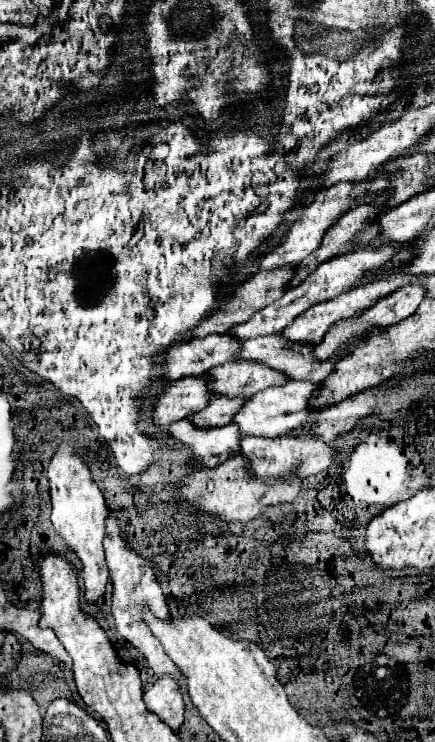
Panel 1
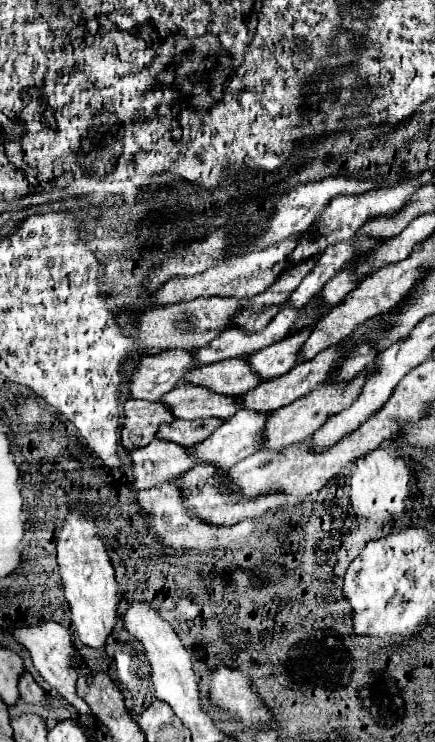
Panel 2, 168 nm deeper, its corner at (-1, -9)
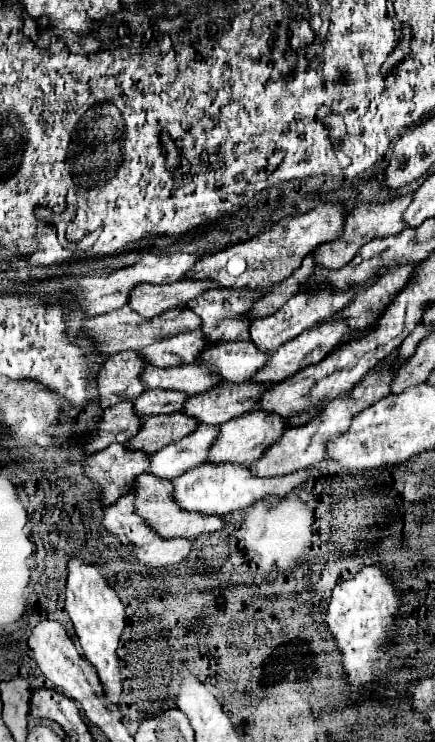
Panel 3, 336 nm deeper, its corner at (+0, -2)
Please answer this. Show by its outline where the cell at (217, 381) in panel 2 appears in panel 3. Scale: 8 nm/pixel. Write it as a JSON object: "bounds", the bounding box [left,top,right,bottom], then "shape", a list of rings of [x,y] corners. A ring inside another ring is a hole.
{"bounds":[144,363,218,395],"shape":[[[198,363],[176,365],[170,369],[154,369],[150,365],[144,369],[144,381],[148,389],[174,389],[188,395],[204,393],[206,389],[218,385],[218,381],[214,381],[214,377],[210,377],[210,373],[206,373],[206,369]]]}

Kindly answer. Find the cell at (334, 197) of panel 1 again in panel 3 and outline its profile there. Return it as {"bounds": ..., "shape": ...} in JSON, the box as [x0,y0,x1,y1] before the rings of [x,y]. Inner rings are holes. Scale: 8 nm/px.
{"bounds":[128,279,218,319],"shape":[[[180,279],[174,283],[162,283],[162,285],[142,283],[132,289],[128,305],[142,317],[150,319],[164,313],[166,309],[186,305],[186,301],[214,287],[218,285],[210,285],[210,281],[190,281],[190,279]]]}

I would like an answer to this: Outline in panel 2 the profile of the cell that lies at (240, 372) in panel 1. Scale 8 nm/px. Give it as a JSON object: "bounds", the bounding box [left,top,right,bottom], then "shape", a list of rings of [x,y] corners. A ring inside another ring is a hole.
{"bounds":[159,384,239,420],"shape":[[[177,384],[171,392],[161,396],[159,402],[181,420],[211,416],[225,420],[239,410],[239,400],[235,400],[235,396],[215,396],[215,392],[207,392],[205,388],[195,388],[191,384]]]}

